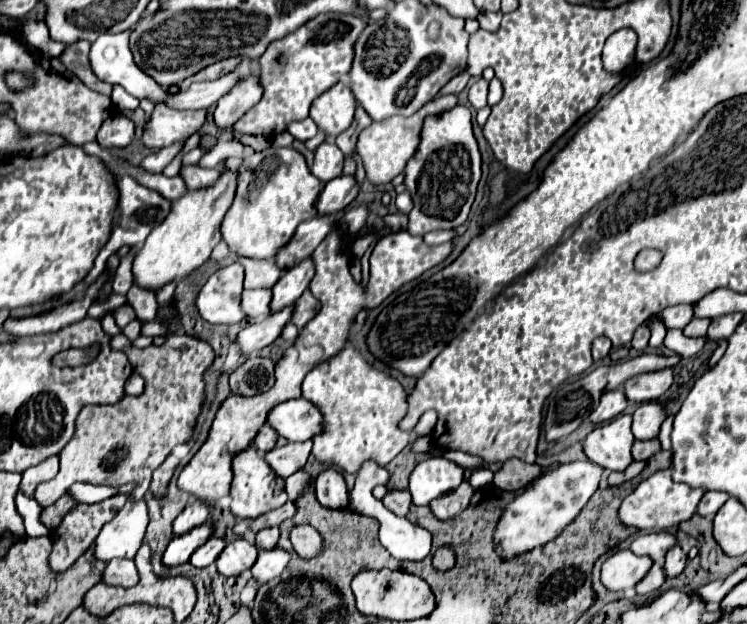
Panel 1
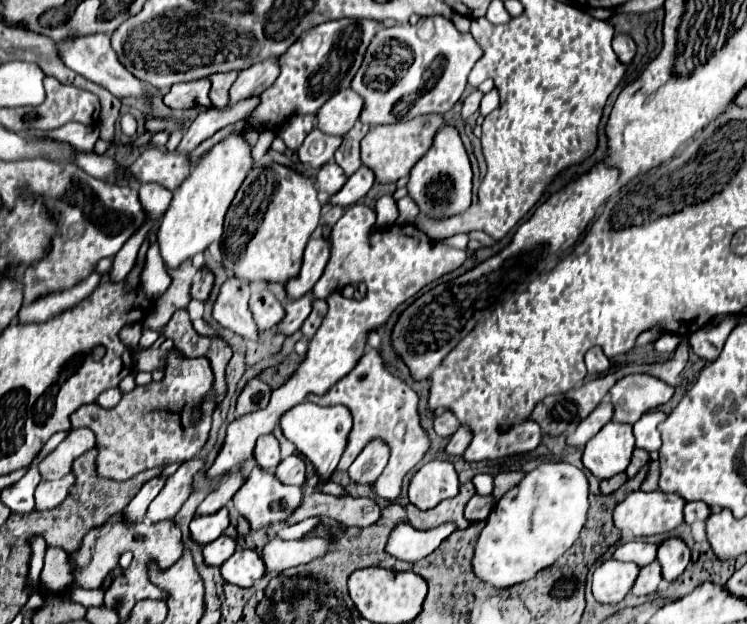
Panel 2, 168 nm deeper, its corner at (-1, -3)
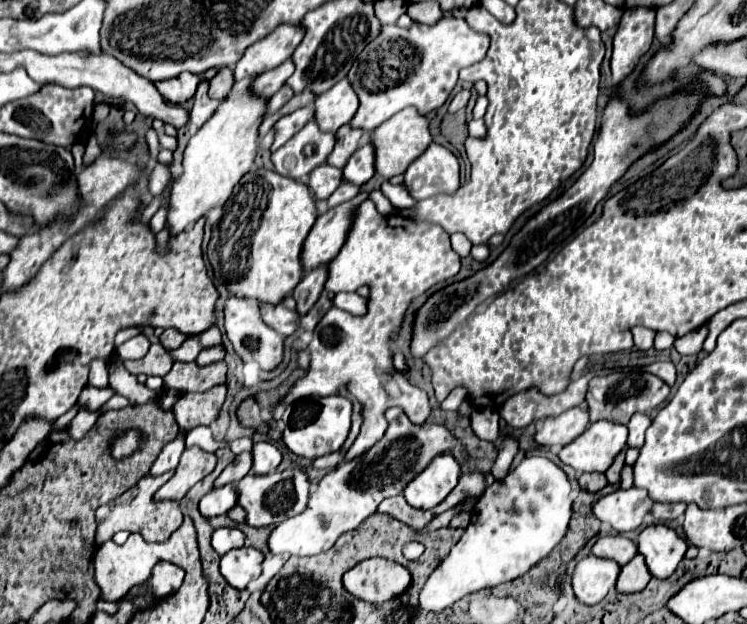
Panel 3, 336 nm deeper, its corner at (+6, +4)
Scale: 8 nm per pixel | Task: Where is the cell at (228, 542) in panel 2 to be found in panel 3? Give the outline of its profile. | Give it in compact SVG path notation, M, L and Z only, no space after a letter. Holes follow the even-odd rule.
M217 528L213 532L211 544L223 556L233 548L241 548L245 544L245 534L239 528Z

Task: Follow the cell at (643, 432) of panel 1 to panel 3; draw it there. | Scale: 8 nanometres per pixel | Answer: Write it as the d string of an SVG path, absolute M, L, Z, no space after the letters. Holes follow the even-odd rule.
M635 414L627 424L627 428L629 428L627 446L641 448L643 440L645 440L645 430L649 428L649 424L651 424L651 418L647 414Z

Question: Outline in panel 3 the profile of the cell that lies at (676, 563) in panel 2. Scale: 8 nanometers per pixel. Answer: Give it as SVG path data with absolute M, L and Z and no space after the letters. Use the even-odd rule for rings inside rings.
M665 524L647 526L639 534L637 546L639 546L639 554L645 556L645 564L647 564L649 572L651 572L651 576L655 576L655 578L669 578L675 572L677 564L683 560L685 552L687 552L687 542L681 536L677 536L677 532L673 528L669 528Z

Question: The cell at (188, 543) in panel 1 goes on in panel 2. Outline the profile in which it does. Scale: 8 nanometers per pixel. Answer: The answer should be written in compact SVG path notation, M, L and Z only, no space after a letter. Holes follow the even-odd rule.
M222 507L220 511L216 511L212 515L194 517L192 523L190 523L190 537L198 545L208 545L208 543L216 541L226 531L228 525L230 525L228 509Z

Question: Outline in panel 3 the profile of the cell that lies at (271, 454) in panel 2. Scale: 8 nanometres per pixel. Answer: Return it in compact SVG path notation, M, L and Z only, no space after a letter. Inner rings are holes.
M257 442L253 446L253 474L269 474L281 464L281 452L271 442Z

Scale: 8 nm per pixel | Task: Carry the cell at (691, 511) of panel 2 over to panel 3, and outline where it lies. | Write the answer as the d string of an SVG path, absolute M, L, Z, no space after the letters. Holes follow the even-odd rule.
M655 504L649 512L653 520L665 522L665 520L681 520L685 514L685 504Z

